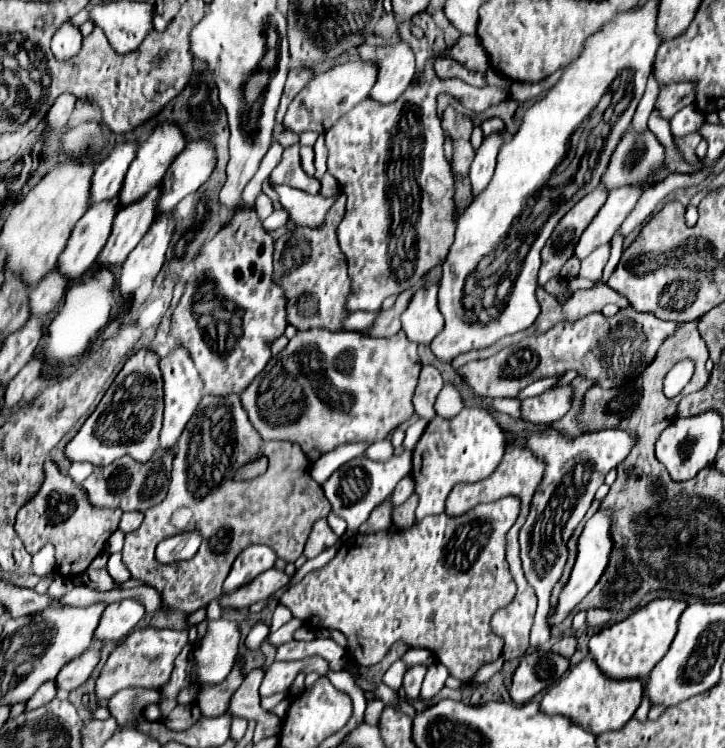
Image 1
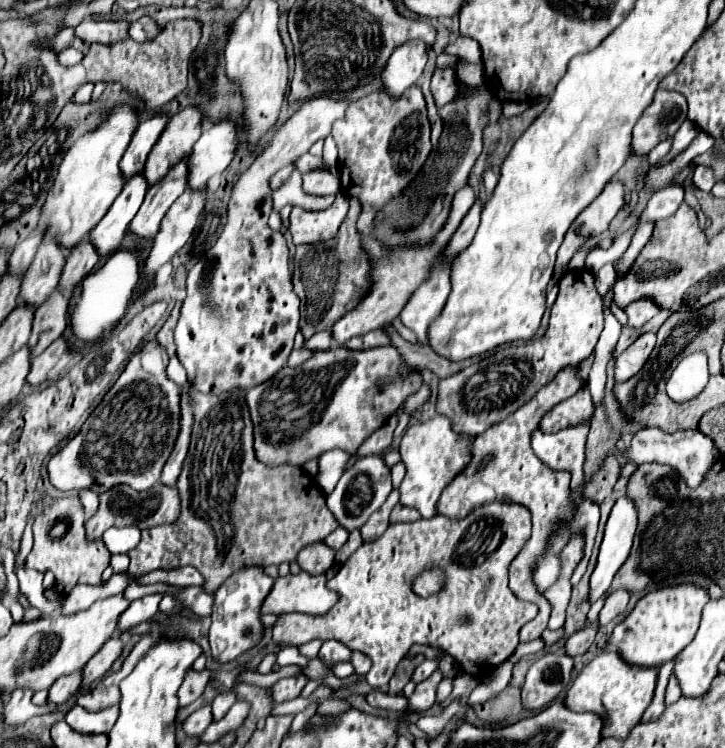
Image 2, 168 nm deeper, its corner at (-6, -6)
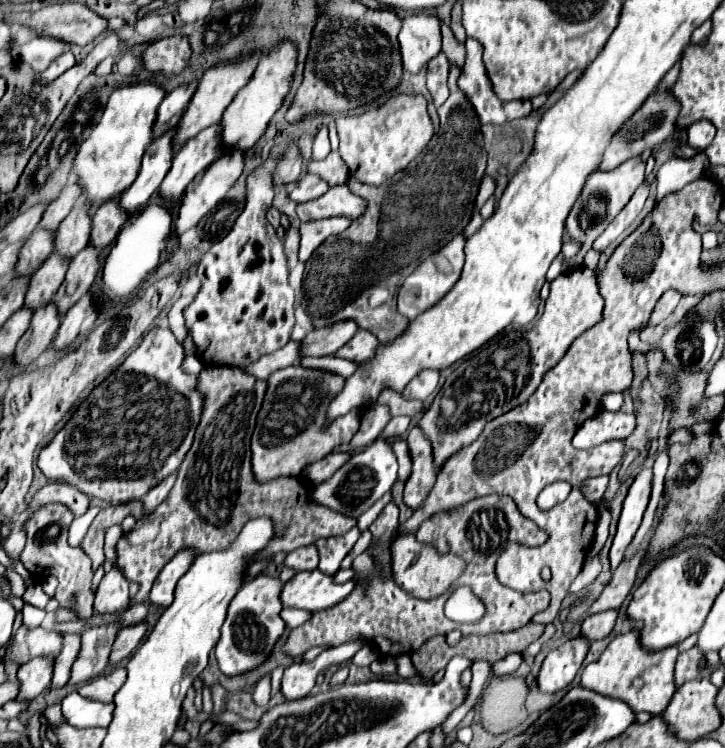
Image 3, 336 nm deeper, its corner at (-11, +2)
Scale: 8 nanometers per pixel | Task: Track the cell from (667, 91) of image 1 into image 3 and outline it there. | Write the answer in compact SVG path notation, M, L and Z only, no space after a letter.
M676 63L672 67L672 71L668 71L658 87L658 93L650 95L650 99L644 101L644 105L632 115L632 119L628 119L612 137L612 143L606 147L604 155L602 155L602 161L598 165L598 171L610 171L614 167L618 167L620 163L632 159L632 157L638 157L644 149L654 149L658 147L668 135L674 133L676 129L676 111L680 111L680 107L676 107L676 101L674 99L668 99L668 93L666 93L666 87L670 87L676 79L678 79L678 71L680 71L680 65Z

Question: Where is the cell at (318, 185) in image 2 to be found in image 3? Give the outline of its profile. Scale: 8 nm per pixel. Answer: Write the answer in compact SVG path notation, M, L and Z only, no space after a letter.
M304 173L302 179L290 189L288 199L290 199L292 203L304 203L304 201L310 201L310 199L316 199L316 197L324 195L326 191L328 191L328 183L320 181L318 175Z

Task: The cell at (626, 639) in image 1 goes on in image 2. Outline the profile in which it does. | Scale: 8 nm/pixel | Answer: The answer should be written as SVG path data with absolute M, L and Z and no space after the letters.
M677 585L671 589L659 589L647 593L631 611L631 615L619 623L609 643L617 647L621 659L635 667L659 667L665 661L675 659L695 637L701 609L709 601L709 593L695 585Z

